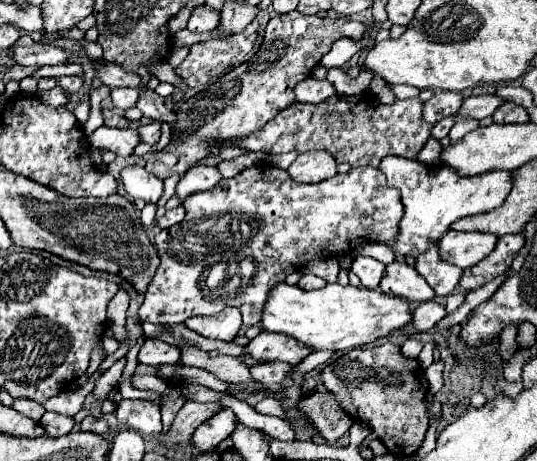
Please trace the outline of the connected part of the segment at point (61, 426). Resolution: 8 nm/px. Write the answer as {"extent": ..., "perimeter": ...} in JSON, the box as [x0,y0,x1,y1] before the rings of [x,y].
{"extent":[39,412,75,438],"perimeter":[[[45,412],[43,418],[39,420],[39,424],[45,428],[47,436],[53,436],[53,438],[69,434],[71,428],[75,426],[71,416],[63,416],[63,414],[57,414],[57,412]]]}

